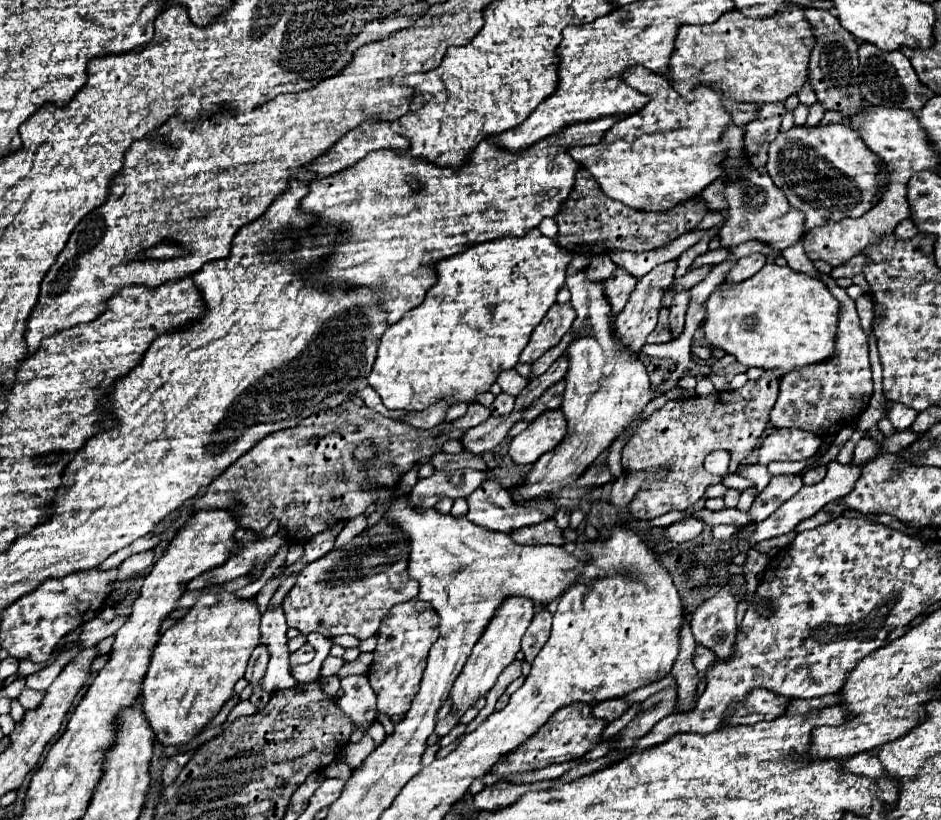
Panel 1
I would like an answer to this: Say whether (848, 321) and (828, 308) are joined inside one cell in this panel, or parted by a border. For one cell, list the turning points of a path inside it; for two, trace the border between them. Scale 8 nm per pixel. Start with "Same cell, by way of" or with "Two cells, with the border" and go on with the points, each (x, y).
Two cells, with the border (782, 373), (826, 361), (828, 358), (831, 358), (831, 355), (834, 355), (834, 340), (838, 331), (837, 323), (840, 305), (823, 281)

